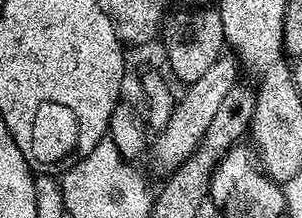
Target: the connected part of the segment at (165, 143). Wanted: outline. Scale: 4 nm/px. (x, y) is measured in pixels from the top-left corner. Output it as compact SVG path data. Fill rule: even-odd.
M223 52L215 64L211 66L199 78L199 80L190 83L183 91L184 95L175 102L172 115L168 120L168 125L162 131L157 132L149 148L150 159L153 162L152 167L156 174L161 177L168 177L171 173L187 160L199 145L204 133L215 116L223 98L238 82L240 75L240 64L237 56L233 52Z

